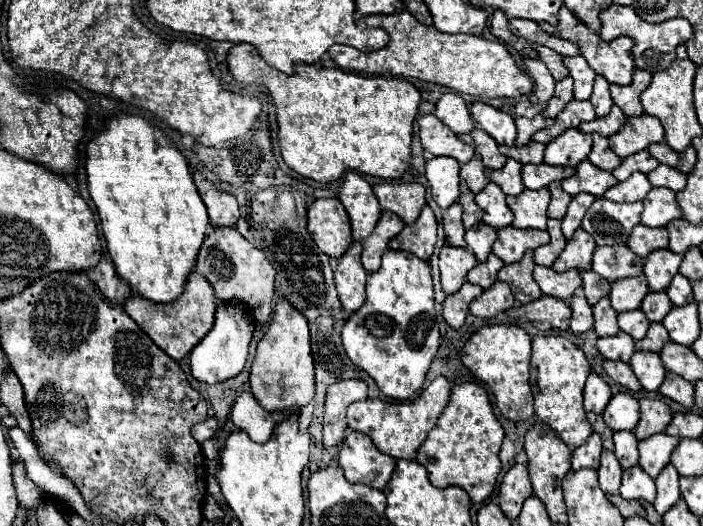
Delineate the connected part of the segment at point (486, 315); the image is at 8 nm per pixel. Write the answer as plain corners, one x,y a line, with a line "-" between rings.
497,281
495,285
491,285
491,289
485,289
483,295
479,295
475,301
471,301
469,311
475,317
481,319
491,319
501,311
507,311
513,307
513,293
509,289
507,283

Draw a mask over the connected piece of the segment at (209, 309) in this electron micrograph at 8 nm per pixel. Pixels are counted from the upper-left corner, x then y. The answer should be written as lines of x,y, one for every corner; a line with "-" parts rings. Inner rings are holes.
197,271
191,273
183,295
173,303
159,305
159,303
145,301
143,297
131,297
125,301
127,315
153,339
157,347
161,347
175,361
181,361
183,357
187,357
191,349
211,331
215,321
215,309
217,309
217,303
213,299
213,289
209,281

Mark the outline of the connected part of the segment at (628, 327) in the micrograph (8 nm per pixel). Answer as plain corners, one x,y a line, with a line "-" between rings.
641,309
635,311
623,311
617,315
619,321
619,329
629,333
633,339
643,339
647,335
649,329
649,321
647,317
641,313

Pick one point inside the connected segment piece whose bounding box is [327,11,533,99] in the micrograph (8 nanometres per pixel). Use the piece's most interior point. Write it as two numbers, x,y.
469,64

